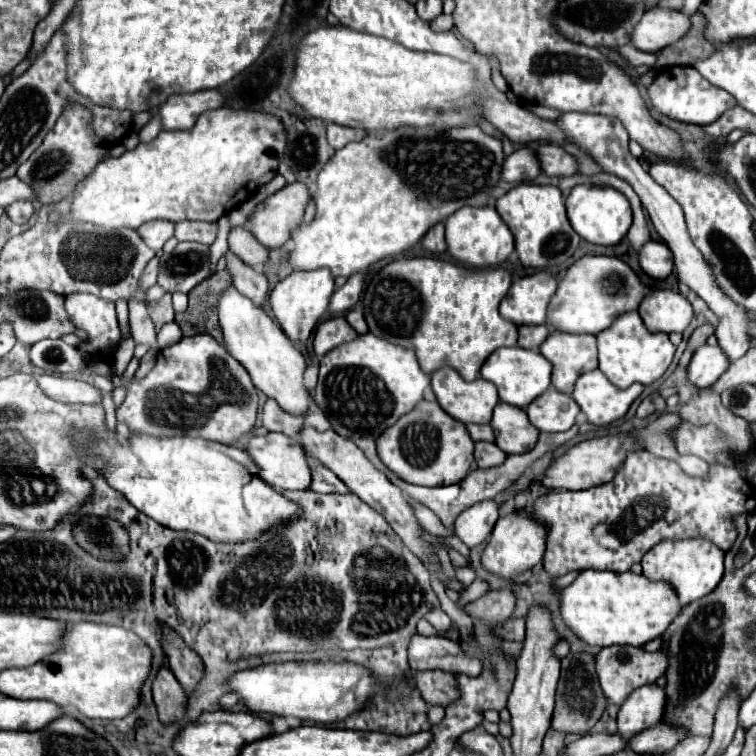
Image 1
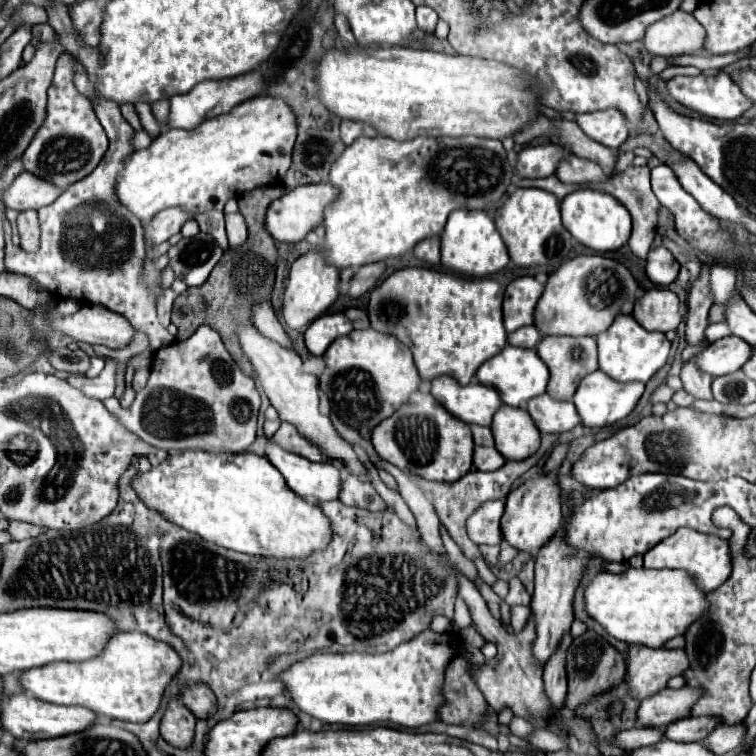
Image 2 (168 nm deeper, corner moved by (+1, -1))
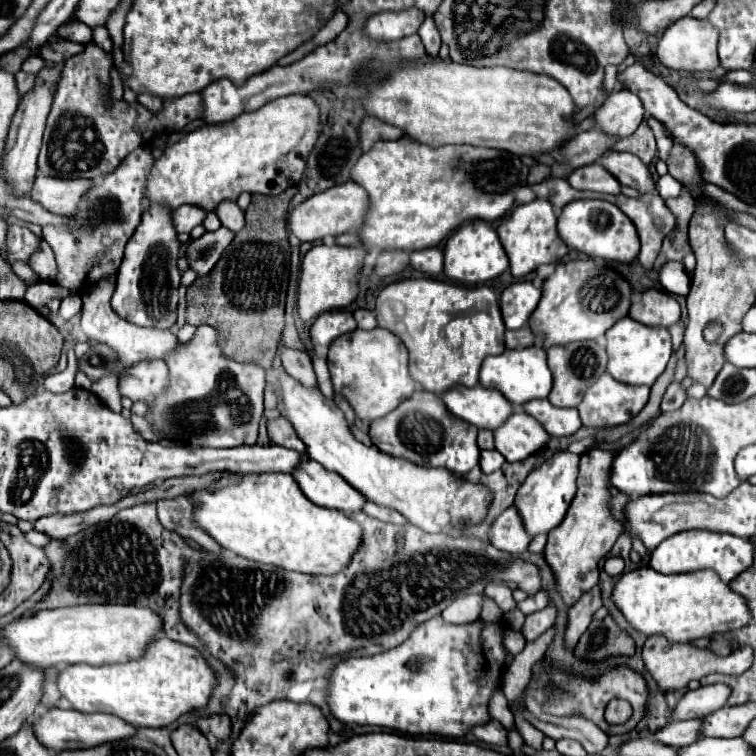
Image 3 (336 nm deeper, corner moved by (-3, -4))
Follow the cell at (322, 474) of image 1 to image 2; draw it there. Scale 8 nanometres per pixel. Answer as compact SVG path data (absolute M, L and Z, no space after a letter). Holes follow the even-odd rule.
M345 472L341 478L339 502L347 504L347 506L367 508L367 510L385 510L385 502L381 500L381 496L375 492L375 488L369 482L363 482Z

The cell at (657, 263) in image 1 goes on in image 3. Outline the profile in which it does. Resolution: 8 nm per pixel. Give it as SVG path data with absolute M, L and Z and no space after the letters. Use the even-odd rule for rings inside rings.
M669 261L659 271L659 281L667 293L673 295L687 295L691 289L691 277L685 271L685 265L681 261Z

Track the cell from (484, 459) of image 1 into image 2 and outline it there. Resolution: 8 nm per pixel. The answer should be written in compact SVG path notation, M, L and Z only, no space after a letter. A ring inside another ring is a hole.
M475 446L473 464L477 466L477 470L499 470L505 464L505 458L497 452L497 448Z

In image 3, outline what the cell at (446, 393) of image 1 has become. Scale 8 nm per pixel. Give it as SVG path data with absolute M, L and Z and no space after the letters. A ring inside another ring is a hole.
M455 385L447 393L443 393L441 399L445 401L447 409L455 413L455 417L475 425L477 429L495 431L513 413L513 407L503 397L503 393L481 385L475 387Z

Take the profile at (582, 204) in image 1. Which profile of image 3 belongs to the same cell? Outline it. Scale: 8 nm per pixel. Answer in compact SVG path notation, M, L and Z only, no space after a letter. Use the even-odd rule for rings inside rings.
M595 199L571 201L569 205L563 207L563 213L557 219L557 231L571 249L585 253L589 257L633 263L639 255L639 237L635 233L635 225L627 221L621 209L617 209L613 203L607 201L595 201Z

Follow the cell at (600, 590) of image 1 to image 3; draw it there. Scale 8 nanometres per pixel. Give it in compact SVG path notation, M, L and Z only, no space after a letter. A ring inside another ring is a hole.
M645 565L625 573L617 581L613 601L637 631L645 635L661 633L675 643L689 643L699 637L729 633L751 623L747 599L723 583L713 569L661 575L659 571Z

